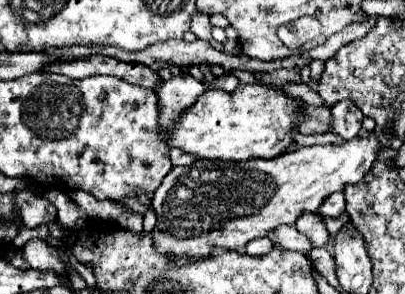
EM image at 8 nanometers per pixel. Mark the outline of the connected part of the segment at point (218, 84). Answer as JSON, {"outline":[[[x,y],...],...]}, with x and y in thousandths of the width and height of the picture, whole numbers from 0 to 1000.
{"outline":[[[556,248],[556,255],[546,255],[546,262],[531,262],[526,269],[526,303],[556,303],[560,316],[570,316],[570,310],[580,310],[585,303],[585,289],[590,289],[590,269],[580,262],[580,255],[565,255],[565,248]]]}

